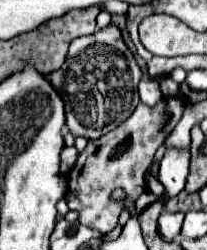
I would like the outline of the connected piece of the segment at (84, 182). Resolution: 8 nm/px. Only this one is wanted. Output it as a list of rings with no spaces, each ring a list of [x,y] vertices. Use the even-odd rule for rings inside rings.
[[[162,98],[156,106],[140,104],[118,128],[100,136],[98,140],[88,140],[86,148],[78,154],[74,168],[68,172],[66,192],[68,206],[70,210],[78,212],[80,224],[100,232],[110,232],[118,224],[122,208],[118,208],[118,204],[110,204],[110,192],[114,188],[126,188],[134,200],[144,192],[144,174],[154,160],[154,152],[176,126],[182,110],[184,102],[180,98]]]

